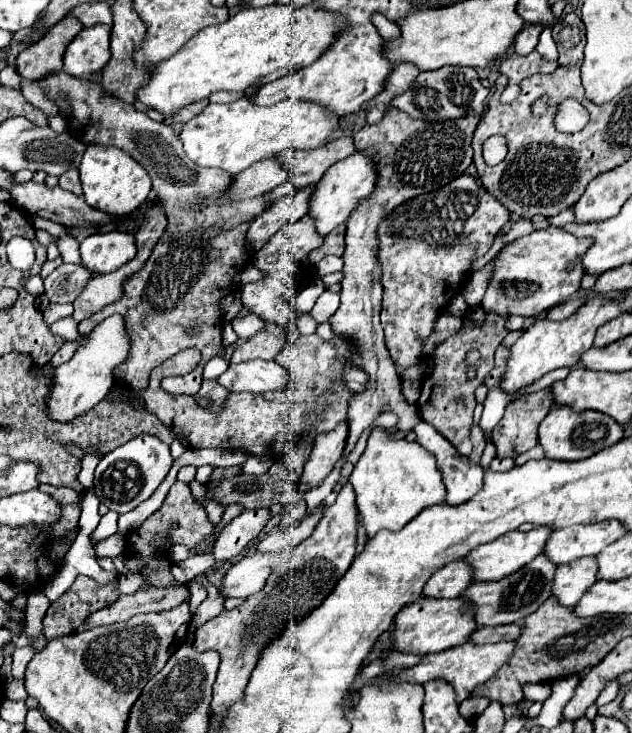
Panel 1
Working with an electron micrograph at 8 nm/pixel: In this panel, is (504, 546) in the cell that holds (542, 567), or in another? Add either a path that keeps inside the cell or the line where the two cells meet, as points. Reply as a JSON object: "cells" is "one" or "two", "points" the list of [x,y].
{"cells":"two","points":[[474,582],[499,581],[499,579],[514,575],[519,569],[522,569],[525,565],[531,563],[533,559],[543,554]]}

